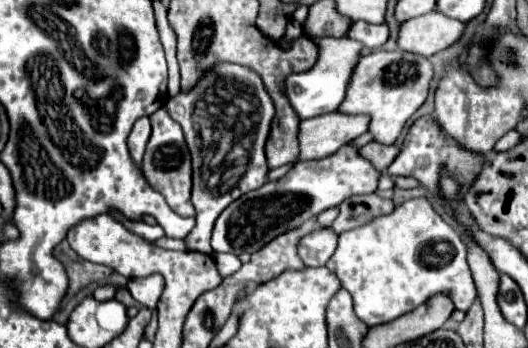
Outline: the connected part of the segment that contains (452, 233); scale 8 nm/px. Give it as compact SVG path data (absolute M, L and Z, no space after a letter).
M425 197L409 199L399 207L395 207L393 213L375 217L363 227L341 233L339 247L327 261L327 269L333 271L339 277L341 285L351 293L355 315L367 325L389 323L413 311L433 295L443 293L451 297L453 305L465 312L477 297L477 289L467 263L467 247L463 245L457 231L447 221L441 219L441 215L431 207L431 203Z

